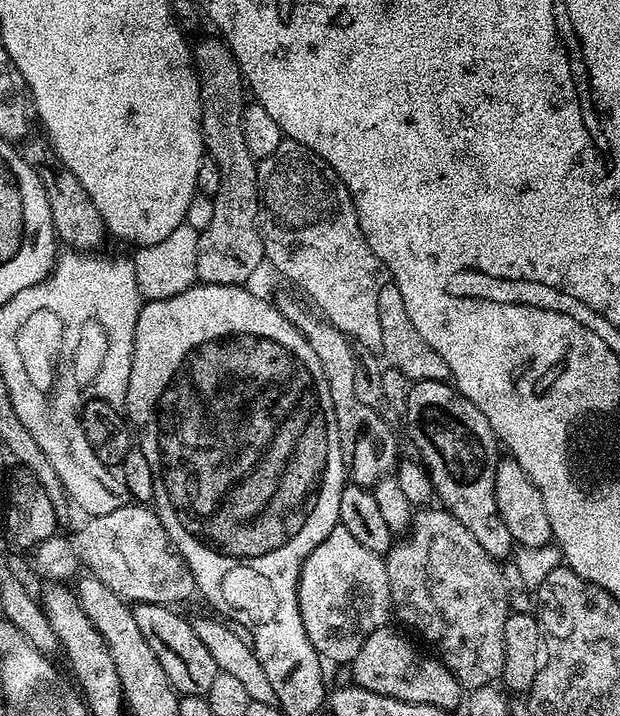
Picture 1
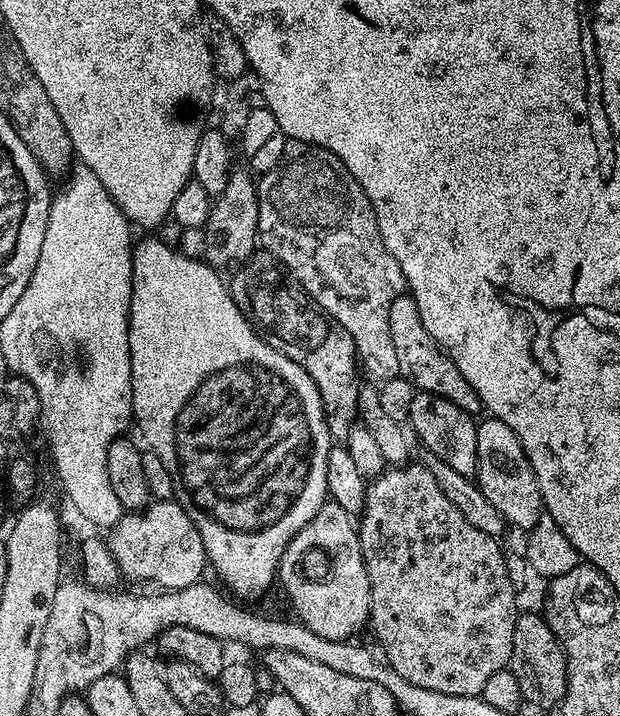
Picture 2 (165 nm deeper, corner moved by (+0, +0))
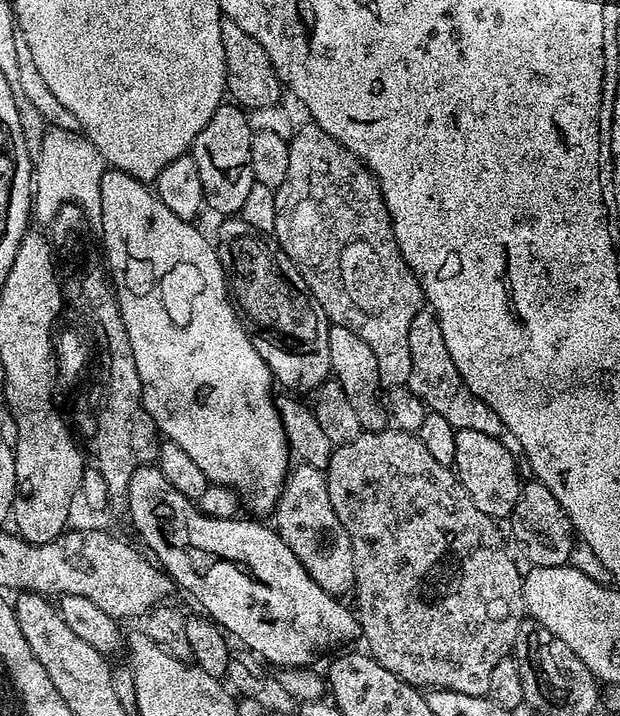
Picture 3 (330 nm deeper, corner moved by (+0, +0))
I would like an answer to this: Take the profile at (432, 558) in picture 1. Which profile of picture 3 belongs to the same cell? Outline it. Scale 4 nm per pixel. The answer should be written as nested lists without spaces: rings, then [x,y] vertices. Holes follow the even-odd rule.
[[[387,427],[382,432],[361,431],[354,442],[346,442],[333,447],[332,458],[328,463],[326,475],[329,486],[331,505],[338,516],[338,521],[346,530],[353,547],[354,558],[354,595],[356,604],[354,611],[356,621],[360,624],[360,636],[368,643],[367,651],[390,674],[404,680],[413,688],[431,690],[458,690],[458,694],[471,696],[488,696],[490,690],[490,673],[502,658],[506,658],[515,649],[520,624],[526,618],[523,598],[522,568],[512,561],[510,553],[504,549],[504,540],[496,529],[497,521],[493,517],[482,514],[478,506],[474,506],[474,498],[462,486],[460,477],[449,465],[437,462],[430,455],[430,450],[420,441],[419,435],[400,432],[394,427]]]

